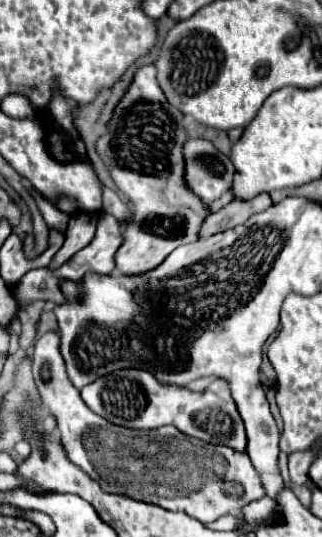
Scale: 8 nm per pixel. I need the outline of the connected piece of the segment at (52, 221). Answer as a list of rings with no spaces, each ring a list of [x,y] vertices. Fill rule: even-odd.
[[[32,192],[30,196],[32,196],[32,198],[34,198],[34,200],[36,201],[37,206],[41,211],[47,226],[49,228],[56,228],[57,230],[60,230],[60,232],[66,234],[70,217],[59,211],[51,203],[40,196],[38,192]]]

